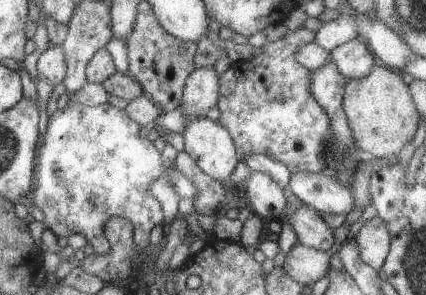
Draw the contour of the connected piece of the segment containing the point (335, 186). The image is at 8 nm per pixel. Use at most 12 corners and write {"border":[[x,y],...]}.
{"border":[[292,171],[288,190],[319,213],[347,215],[349,185]]}

